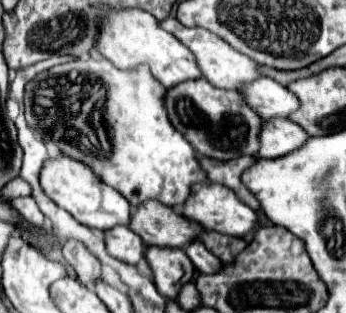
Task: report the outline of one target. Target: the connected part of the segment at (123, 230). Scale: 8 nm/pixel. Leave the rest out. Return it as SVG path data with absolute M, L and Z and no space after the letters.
M114 227L110 231L98 231L106 237L106 249L110 249L110 253L114 253L114 257L130 263L130 265L138 265L140 261L144 261L146 255L146 243L130 229L130 227Z

